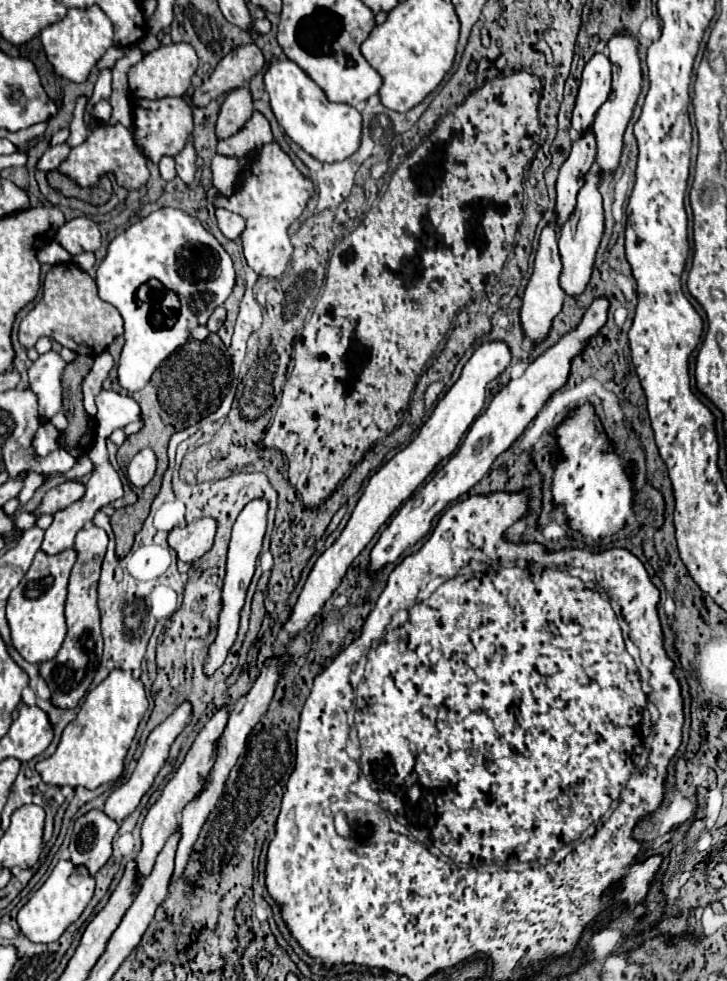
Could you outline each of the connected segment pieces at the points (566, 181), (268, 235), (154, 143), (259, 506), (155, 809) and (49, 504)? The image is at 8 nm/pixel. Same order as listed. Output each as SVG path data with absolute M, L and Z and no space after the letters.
M592 130L586 132L584 138L576 138L572 142L572 152L560 168L558 182L556 182L556 216L558 216L558 230L574 212L574 200L578 196L578 188L582 188L582 180L586 180L586 172L592 166L596 156L596 142Z
M276 140L264 144L250 160L250 172L240 174L240 182L234 184L230 196L218 192L218 188L208 190L208 202L214 208L226 208L230 212L240 214L246 220L246 230L242 234L244 258L248 266L266 278L278 278L290 258L292 258L292 244L288 236L290 224L300 218L302 210L306 208L308 200L314 196L314 180L304 176L292 162L292 158L280 148Z
M184 98L162 100L138 100L130 102L132 110L132 134L142 156L158 164L164 156L176 156L192 134L192 110Z
M252 500L246 504L246 508L240 512L240 516L236 518L236 524L232 528L232 540L230 540L230 548L228 548L228 564L226 564L226 578L224 578L224 586L222 586L222 610L218 616L218 634L214 638L214 642L210 644L206 658L204 658L204 674L212 676L228 658L234 642L236 642L236 634L238 634L238 624L240 624L240 610L244 608L244 600L246 600L246 590L252 582L254 570L256 570L256 558L260 554L262 548L262 538L266 532L266 512L268 512L268 504L264 500Z
M222 706L214 712L214 716L206 722L206 726L198 732L192 748L188 750L184 762L180 764L180 768L174 772L172 780L168 780L168 784L164 786L160 798L150 806L148 814L146 814L146 820L142 824L142 850L136 858L138 862L138 872L142 878L146 878L156 862L156 856L158 852L164 848L164 842L166 838L178 828L180 824L180 812L182 808L202 790L202 784L206 782L206 776L210 774L210 768L214 766L214 752L216 752L216 744L218 744L218 736L222 736L222 730L226 728L226 720L228 720L228 714L230 714L230 708L228 706Z
M66 480L64 484L52 488L44 500L40 502L40 506L34 510L34 514L38 516L40 512L46 512L46 514L54 514L56 510L60 508L66 508L70 504L74 504L76 500L80 500L86 492L86 486L78 480Z

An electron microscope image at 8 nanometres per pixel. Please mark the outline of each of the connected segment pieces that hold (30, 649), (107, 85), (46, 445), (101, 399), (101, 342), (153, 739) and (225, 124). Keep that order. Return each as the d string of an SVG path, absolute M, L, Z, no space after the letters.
M68 548L66 552L58 552L54 556L38 550L30 570L8 598L6 618L12 632L12 644L28 662L36 664L36 662L52 660L64 642L66 636L64 602L68 594L66 588L74 560L76 560L74 548Z
M102 70L98 74L98 80L96 80L96 86L94 86L94 92L92 92L92 98L88 100L88 106L86 106L86 114L90 114L90 108L94 108L94 104L98 104L98 100L108 100L112 94L112 72L110 70Z
M42 420L38 432L34 434L34 452L38 456L48 456L58 448L58 430L50 420Z
M102 390L96 396L96 407L96 434L100 438L108 438L116 428L124 428L140 416L138 402L114 390Z
M74 262L54 266L46 274L42 300L24 316L18 332L20 344L24 348L32 348L38 338L48 336L50 340L56 340L72 352L86 356L102 354L108 348L108 344L120 334L124 334L120 312L98 296L94 278L82 272Z
M182 704L182 706L178 706L158 728L154 728L154 730L150 732L150 736L148 736L148 740L146 740L146 746L144 746L144 752L142 752L142 756L138 758L138 764L136 764L130 780L124 782L120 788L116 788L116 790L110 794L110 798L106 800L106 804L104 804L104 812L106 812L114 822L120 824L126 816L130 816L130 814L136 810L136 806L140 804L142 796L150 790L150 786L152 786L152 782L154 782L154 776L156 776L156 774L160 772L160 768L164 766L172 742L176 740L176 736L184 730L184 726L186 726L188 722L190 722L190 704Z
M238 88L232 90L218 114L218 122L216 122L216 138L218 140L226 140L230 136L234 136L244 122L250 118L254 106L252 106L252 96L248 88Z

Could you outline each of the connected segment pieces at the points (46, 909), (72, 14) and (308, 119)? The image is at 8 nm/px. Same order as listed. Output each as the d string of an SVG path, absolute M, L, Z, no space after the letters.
M60 860L48 880L32 894L32 898L18 912L20 932L30 942L54 942L58 940L70 924L74 924L84 908L88 906L94 894L94 878L86 872L86 868L74 868L72 862Z
M98 6L70 8L66 18L62 18L60 22L54 22L42 30L40 40L42 40L44 52L50 60L50 64L54 66L54 70L60 76L64 76L72 82L84 82L88 78L90 70L100 60L100 56L112 46L112 22Z
M272 60L264 74L270 106L292 142L320 162L342 162L360 148L362 116L354 106L328 102L322 88L292 60Z

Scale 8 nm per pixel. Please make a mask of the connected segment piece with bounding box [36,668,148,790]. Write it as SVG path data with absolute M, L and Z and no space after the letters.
M116 668L106 676L106 680L88 692L78 716L64 728L56 752L36 764L38 774L46 784L68 784L72 788L84 786L88 790L96 790L106 782L118 780L124 770L124 756L146 710L148 700L142 682L130 672Z

